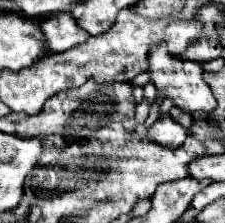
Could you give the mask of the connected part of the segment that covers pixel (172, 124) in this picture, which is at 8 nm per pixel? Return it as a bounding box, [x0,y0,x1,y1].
[147,117,187,149]

